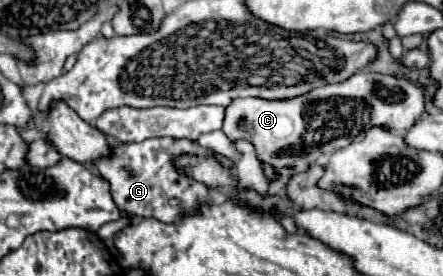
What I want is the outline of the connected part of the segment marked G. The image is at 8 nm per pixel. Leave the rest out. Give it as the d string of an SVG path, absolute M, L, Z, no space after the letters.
M150 138L142 144L114 142L110 154L106 158L96 160L92 166L98 172L98 176L110 184L110 194L120 210L128 212L134 218L156 218L160 222L172 224L184 216L198 214L202 204L210 204L210 188L192 180L188 174L176 170L174 160L182 154L216 158L222 166L234 168L234 164L228 158L216 154L210 148L202 148L198 142L190 142L186 138Z

